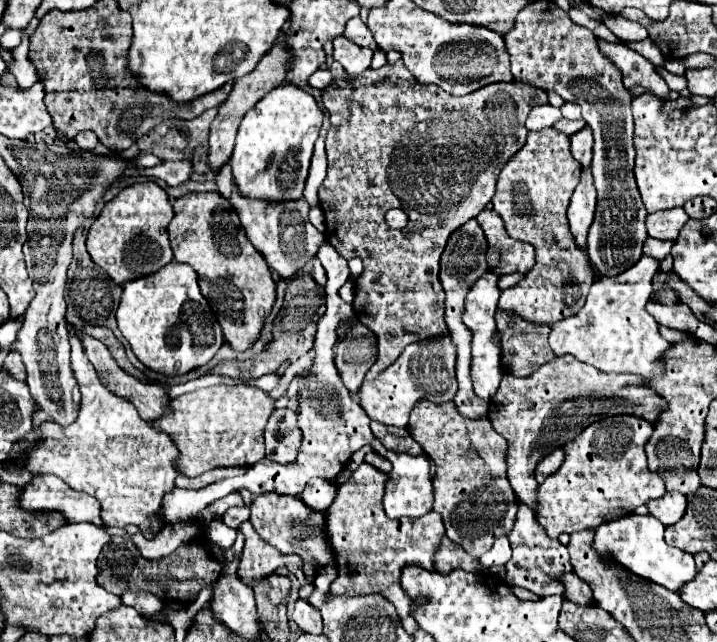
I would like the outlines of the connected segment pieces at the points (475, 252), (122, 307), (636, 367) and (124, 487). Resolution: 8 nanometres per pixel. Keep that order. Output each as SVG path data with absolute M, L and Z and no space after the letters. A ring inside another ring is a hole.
M470 219L460 229L456 229L456 233L452 233L452 237L448 239L448 245L442 253L442 261L440 261L440 283L446 291L446 325L448 325L448 331L452 337L452 345L456 347L456 377L458 377L458 387L460 387L456 397L454 397L454 403L456 403L458 411L470 419L484 417L490 407L489 402L482 401L472 389L472 379L470 379L472 331L462 321L466 295L470 293L474 281L478 281L488 271L486 253L488 253L488 241L484 237L484 231L480 229L480 223L476 219Z
M178 261L164 265L152 277L128 281L116 311L116 321L134 355L146 367L168 375L194 369L194 353L202 353L206 361L212 359L224 341L220 323L198 289L196 271Z
M654 257L642 259L616 277L600 277L592 283L584 307L564 321L552 325L550 349L556 355L570 353L582 363L590 363L604 373L634 373L642 377L658 377L662 367L656 363L662 351L670 347L658 335L658 323L646 313L644 305L652 295L652 279L660 263Z
M72 335L70 337L70 363L74 377L80 385L82 393L82 407L78 413L76 423L68 425L70 435L64 435L62 427L48 427L52 423L42 423L34 427L26 437L12 447L12 453L8 457L8 463L16 463L26 467L34 477L38 475L56 475L64 483L68 483L76 491L84 491L100 501L100 517L104 517L104 523L108 527L128 527L136 525L140 531L154 531L158 535L164 527L166 521L162 519L162 499L168 491L174 489L174 479L178 477L176 473L176 445L172 445L172 439L166 433L156 431L156 427L150 421L144 421L138 413L136 407L130 401L124 401L124 397L116 397L108 387L100 381L100 375L96 369L92 369L82 341Z

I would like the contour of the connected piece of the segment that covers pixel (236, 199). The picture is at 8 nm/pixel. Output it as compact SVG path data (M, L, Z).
M232 191L230 201L248 239L280 277L292 277L310 257L316 255L320 243L324 241L324 235L308 219L310 205L304 199L284 201L284 205L268 205L266 201L252 201L252 197L240 197L240 193Z

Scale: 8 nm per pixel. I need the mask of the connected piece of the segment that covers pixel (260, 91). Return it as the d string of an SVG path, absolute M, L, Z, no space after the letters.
M280 39L270 49L270 53L266 53L258 61L258 65L254 67L252 73L248 73L248 75L234 81L232 95L228 95L228 101L224 101L224 105L220 105L218 115L216 115L216 119L210 127L210 165L212 165L212 169L218 171L230 159L232 149L234 149L234 139L236 139L236 133L238 133L238 125L240 125L244 113L248 109L252 109L270 89L284 83L284 79L288 75L288 65L292 65L292 53L288 53L288 45L284 45L284 39Z

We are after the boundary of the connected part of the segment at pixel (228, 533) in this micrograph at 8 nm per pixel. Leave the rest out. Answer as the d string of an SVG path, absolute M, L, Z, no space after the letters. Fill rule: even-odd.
M214 519L212 523L208 523L206 533L208 533L210 541L214 541L216 545L220 545L222 549L228 549L228 547L232 547L238 531L232 529L232 527L228 527L228 525L224 525L222 519Z

